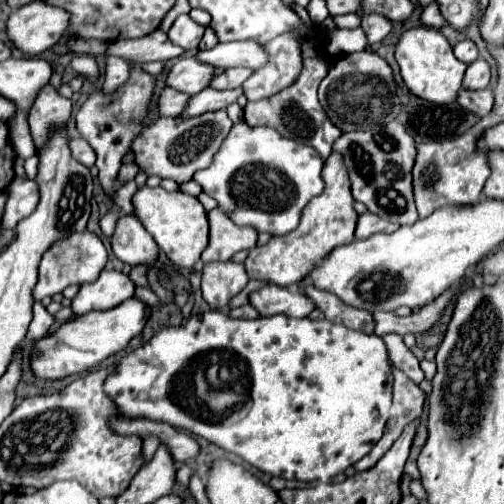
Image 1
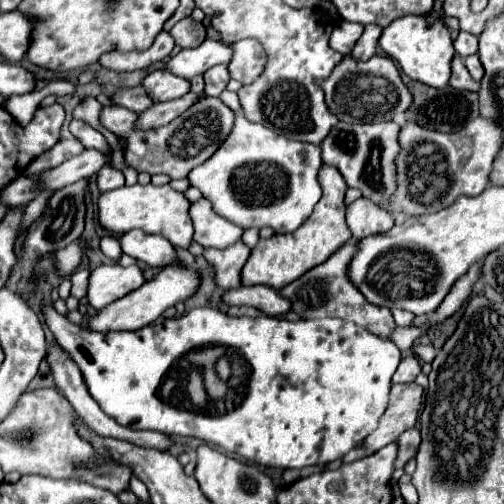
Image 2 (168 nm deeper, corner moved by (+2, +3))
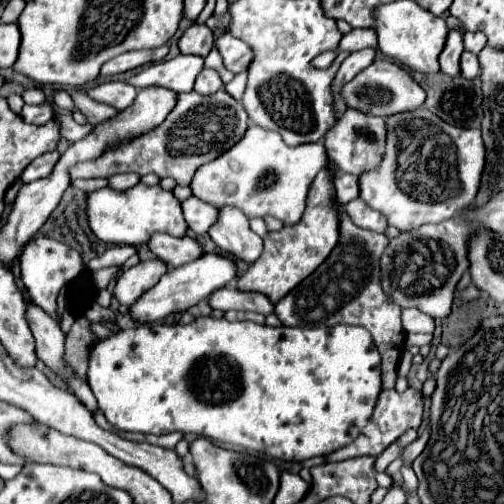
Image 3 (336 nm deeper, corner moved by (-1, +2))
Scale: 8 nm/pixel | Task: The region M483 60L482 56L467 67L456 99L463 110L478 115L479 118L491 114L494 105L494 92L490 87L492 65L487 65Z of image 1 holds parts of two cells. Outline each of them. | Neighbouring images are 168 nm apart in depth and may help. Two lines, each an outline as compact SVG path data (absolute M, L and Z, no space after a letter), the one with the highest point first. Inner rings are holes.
M480 57L471 63L465 70L462 81L462 88L467 90L485 90L490 87L491 67L492 65L485 63L484 57Z
M491 87L485 88L485 90L461 88L456 101L459 102L460 107L463 107L463 110L483 118L485 115L491 114L491 110L493 110L494 92Z

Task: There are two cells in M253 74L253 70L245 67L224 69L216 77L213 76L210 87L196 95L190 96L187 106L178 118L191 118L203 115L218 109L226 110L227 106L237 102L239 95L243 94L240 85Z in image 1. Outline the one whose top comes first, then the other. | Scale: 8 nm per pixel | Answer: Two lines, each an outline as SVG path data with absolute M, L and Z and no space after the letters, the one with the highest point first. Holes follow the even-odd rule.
M245 67L224 69L216 77L213 76L210 86L216 90L234 90L253 74L253 70Z
M207 87L196 95L190 96L187 106L183 109L182 114L178 118L191 118L203 115L218 109L226 110L227 106L237 102L239 95L243 94L242 87L234 90L216 90L212 87Z

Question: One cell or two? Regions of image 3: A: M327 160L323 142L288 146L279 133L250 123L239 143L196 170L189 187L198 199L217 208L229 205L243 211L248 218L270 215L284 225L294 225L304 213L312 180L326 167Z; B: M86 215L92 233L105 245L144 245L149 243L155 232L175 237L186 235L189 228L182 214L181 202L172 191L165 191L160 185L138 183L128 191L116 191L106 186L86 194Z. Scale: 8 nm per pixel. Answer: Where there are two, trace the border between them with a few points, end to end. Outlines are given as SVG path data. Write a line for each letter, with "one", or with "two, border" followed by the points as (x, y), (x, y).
A: one
B: one

